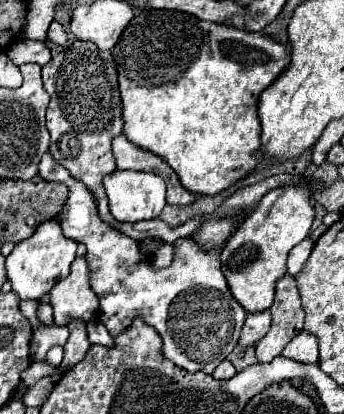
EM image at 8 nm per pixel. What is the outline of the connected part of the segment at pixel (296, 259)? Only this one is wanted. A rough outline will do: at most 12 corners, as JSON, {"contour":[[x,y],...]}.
{"contour":[[308,236],[290,252],[288,274],[296,276],[316,242]]}

